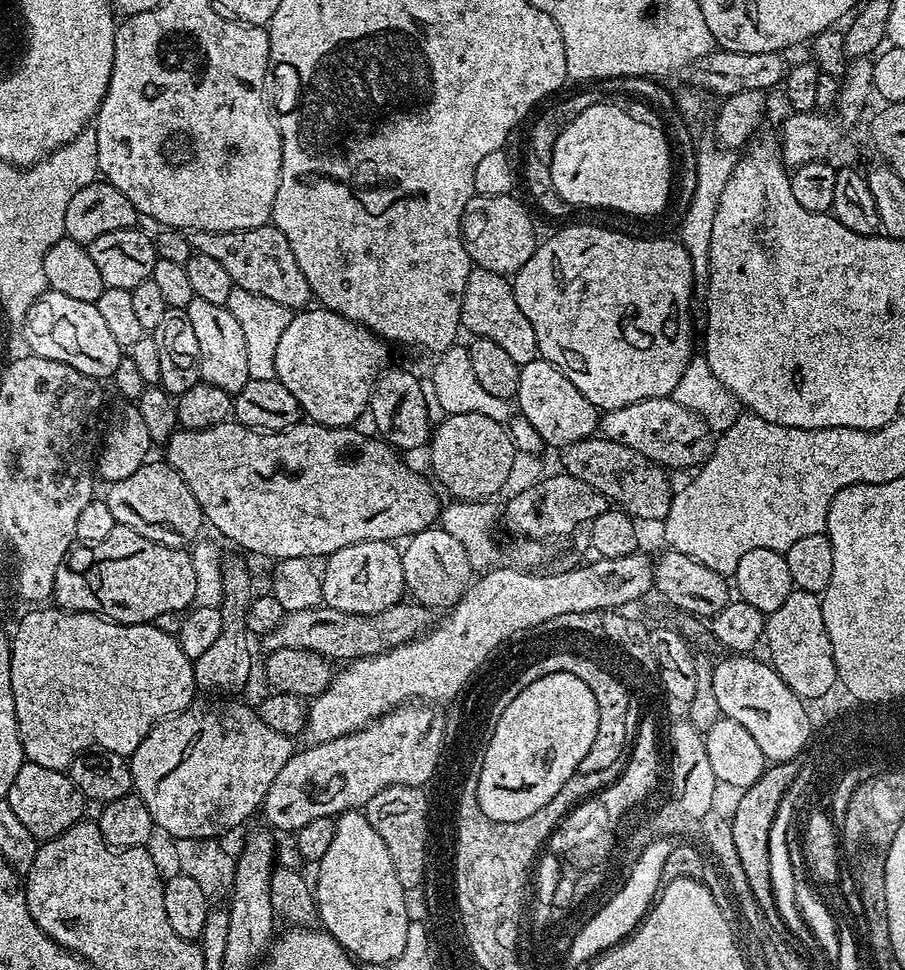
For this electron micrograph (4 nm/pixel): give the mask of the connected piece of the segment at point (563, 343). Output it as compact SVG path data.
M572 224L561 232L556 232L548 241L537 243L536 252L511 277L514 290L514 302L518 302L518 310L526 314L530 326L534 326L534 338L538 338L538 353L549 360L598 410L609 412L622 406L630 406L634 402L642 402L650 398L671 396L678 386L678 380L686 370L694 355L692 349L692 267L690 254L684 249L679 239L643 240L640 236L627 236L624 232L615 232L612 228L599 228L596 224Z

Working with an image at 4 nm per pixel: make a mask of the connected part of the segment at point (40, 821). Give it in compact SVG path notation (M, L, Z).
M25 762L18 770L18 778L14 778L14 786L10 786L6 798L10 802L10 807L14 809L14 814L18 814L18 819L26 825L26 830L30 830L30 834L34 834L34 838L41 842L62 835L67 828L80 823L84 814L84 795L76 788L67 771L38 766L31 762Z

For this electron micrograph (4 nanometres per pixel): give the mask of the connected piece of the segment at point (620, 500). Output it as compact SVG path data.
M603 436L579 440L567 445L563 452L563 471L567 475L577 478L630 516L656 522L662 522L668 516L674 495L674 488L668 482L669 475L644 455Z

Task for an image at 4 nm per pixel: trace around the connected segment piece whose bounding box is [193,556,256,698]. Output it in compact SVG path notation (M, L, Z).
M236 556L224 560L223 590L224 598L219 605L222 614L222 633L212 647L193 661L197 691L214 698L235 696L234 694L247 686L252 676L251 637L247 628L247 618L256 591L245 562Z

